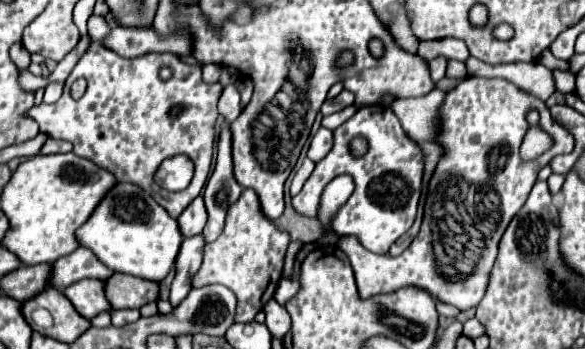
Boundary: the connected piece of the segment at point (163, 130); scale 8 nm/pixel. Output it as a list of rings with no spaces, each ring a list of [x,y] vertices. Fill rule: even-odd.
[[[103,16],[89,18],[89,34],[95,42],[85,52],[85,58],[81,58],[81,62],[73,68],[71,76],[67,78],[63,96],[55,104],[33,106],[31,110],[25,112],[25,116],[33,118],[39,124],[41,132],[45,132],[47,136],[69,140],[75,146],[73,150],[77,156],[87,158],[87,160],[95,162],[97,166],[109,170],[117,180],[133,182],[133,184],[141,186],[143,190],[147,190],[167,210],[167,214],[171,218],[177,218],[189,206],[189,202],[193,202],[201,194],[205,182],[209,179],[211,160],[213,160],[213,144],[217,138],[217,116],[219,116],[217,100],[219,100],[223,88],[221,88],[221,84],[205,84],[201,80],[201,68],[191,68],[189,64],[183,64],[175,54],[147,54],[145,58],[135,58],[133,62],[129,62],[125,58],[117,58],[117,54],[113,54],[111,50],[105,50],[99,44],[99,40],[105,38],[105,34],[109,34],[109,24],[105,22]],[[165,66],[171,68],[171,72],[173,72],[173,76],[169,80],[159,78],[159,70]],[[77,78],[87,80],[87,90],[79,100],[73,100],[69,90]],[[175,106],[181,108],[181,114],[171,116],[169,112]],[[177,154],[185,154],[187,158],[193,160],[193,164],[195,164],[193,184],[189,184],[181,192],[169,192],[153,182],[153,174],[157,172],[157,168],[161,166],[161,162],[165,158],[171,158]]]

